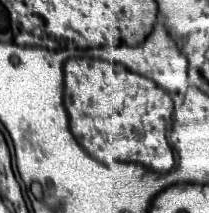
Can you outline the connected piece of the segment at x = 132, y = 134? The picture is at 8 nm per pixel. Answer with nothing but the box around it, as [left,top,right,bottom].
[64,58,174,172]

